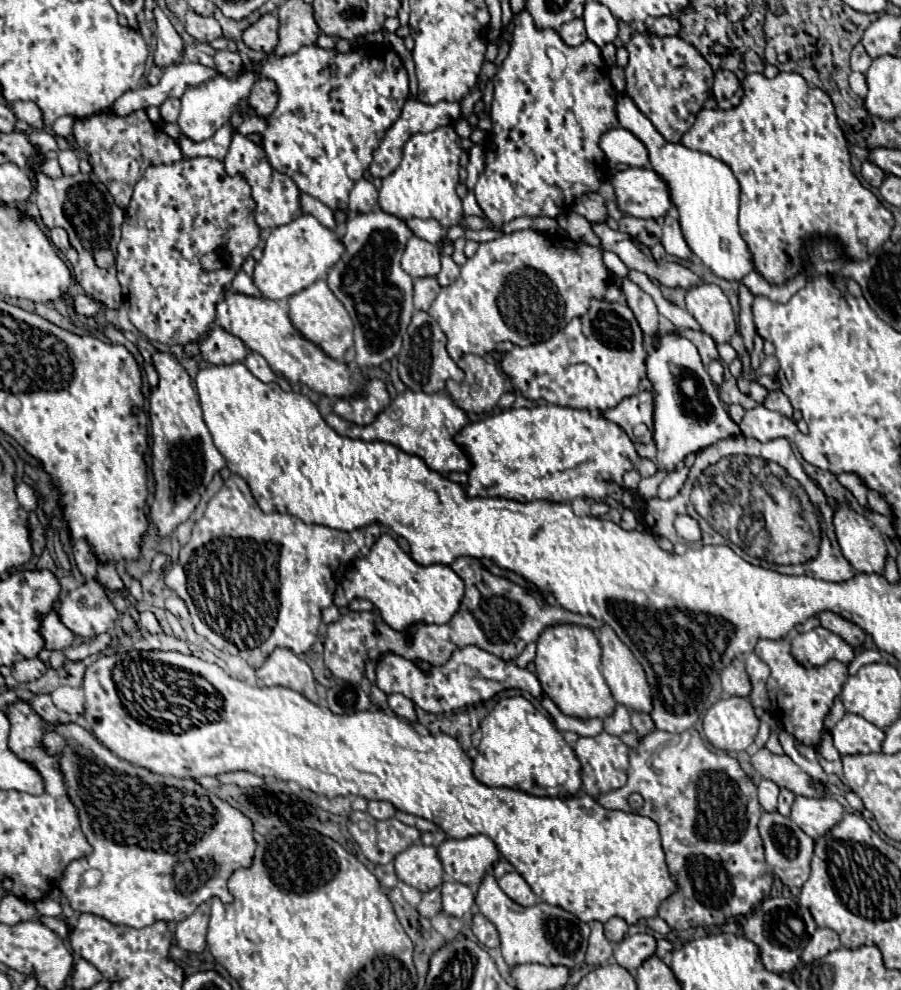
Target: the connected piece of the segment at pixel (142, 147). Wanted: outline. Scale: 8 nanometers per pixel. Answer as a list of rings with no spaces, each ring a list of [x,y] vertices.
[[[138,110],[126,118],[110,112],[82,118],[74,124],[74,138],[78,146],[88,152],[94,174],[108,186],[114,202],[120,208],[128,206],[134,184],[142,178],[142,172],[148,166],[174,164],[182,160],[182,152],[174,138],[170,138],[156,124],[152,124],[144,110]]]

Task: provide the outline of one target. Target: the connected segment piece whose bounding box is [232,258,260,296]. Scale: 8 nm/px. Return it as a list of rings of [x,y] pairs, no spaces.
[[[248,258],[248,260],[242,264],[240,272],[236,274],[236,278],[234,278],[234,282],[232,282],[232,288],[234,288],[234,292],[248,294],[248,296],[260,296],[258,288],[256,288],[256,286],[254,286],[254,282],[252,282],[254,264],[256,264],[256,262],[254,262],[254,258]]]

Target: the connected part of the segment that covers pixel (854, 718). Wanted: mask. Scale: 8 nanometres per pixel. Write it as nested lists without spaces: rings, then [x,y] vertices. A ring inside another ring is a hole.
[[[846,714],[832,730],[834,748],[840,756],[880,752],[884,732],[858,714]]]

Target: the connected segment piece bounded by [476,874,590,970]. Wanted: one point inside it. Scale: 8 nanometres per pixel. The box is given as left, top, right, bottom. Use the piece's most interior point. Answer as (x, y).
(545, 934)

